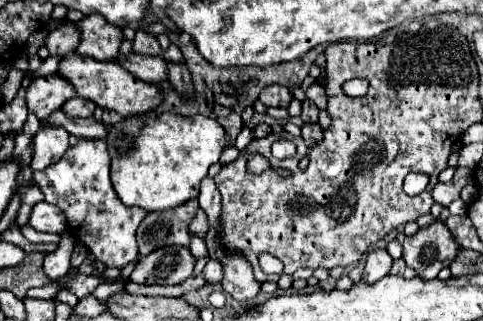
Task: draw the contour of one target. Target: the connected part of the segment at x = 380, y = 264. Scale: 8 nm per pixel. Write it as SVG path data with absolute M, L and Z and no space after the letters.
M372 250L366 258L366 268L364 268L364 282L368 284L374 284L378 282L380 278L384 278L388 272L390 272L390 266L392 266L392 258L386 250Z

